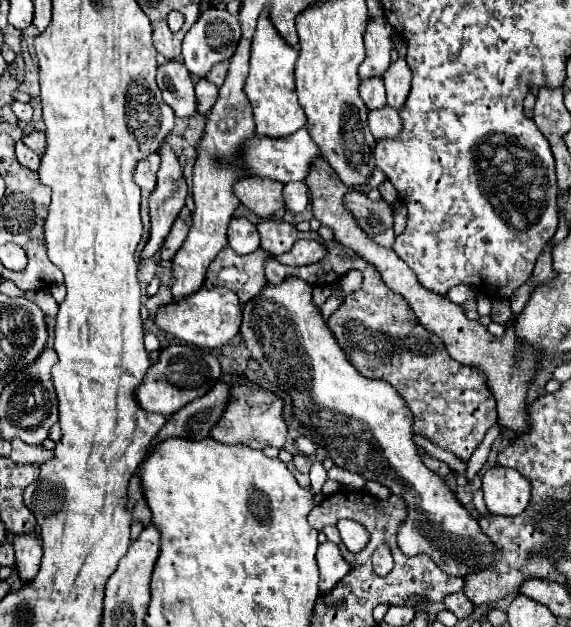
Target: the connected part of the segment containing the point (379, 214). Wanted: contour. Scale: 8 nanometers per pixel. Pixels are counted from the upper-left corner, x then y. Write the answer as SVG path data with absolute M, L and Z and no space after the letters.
M350 190L344 194L344 206L368 236L392 228L392 208L384 200L374 202L366 194Z

